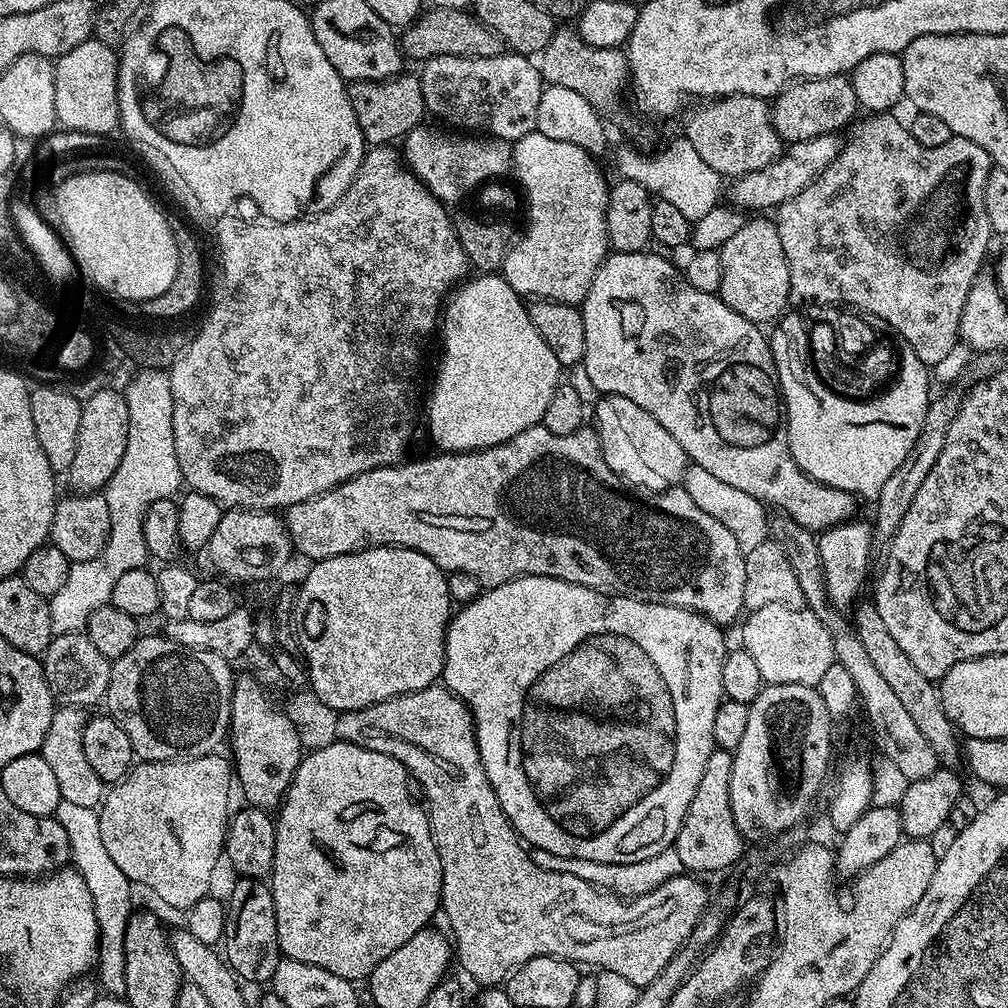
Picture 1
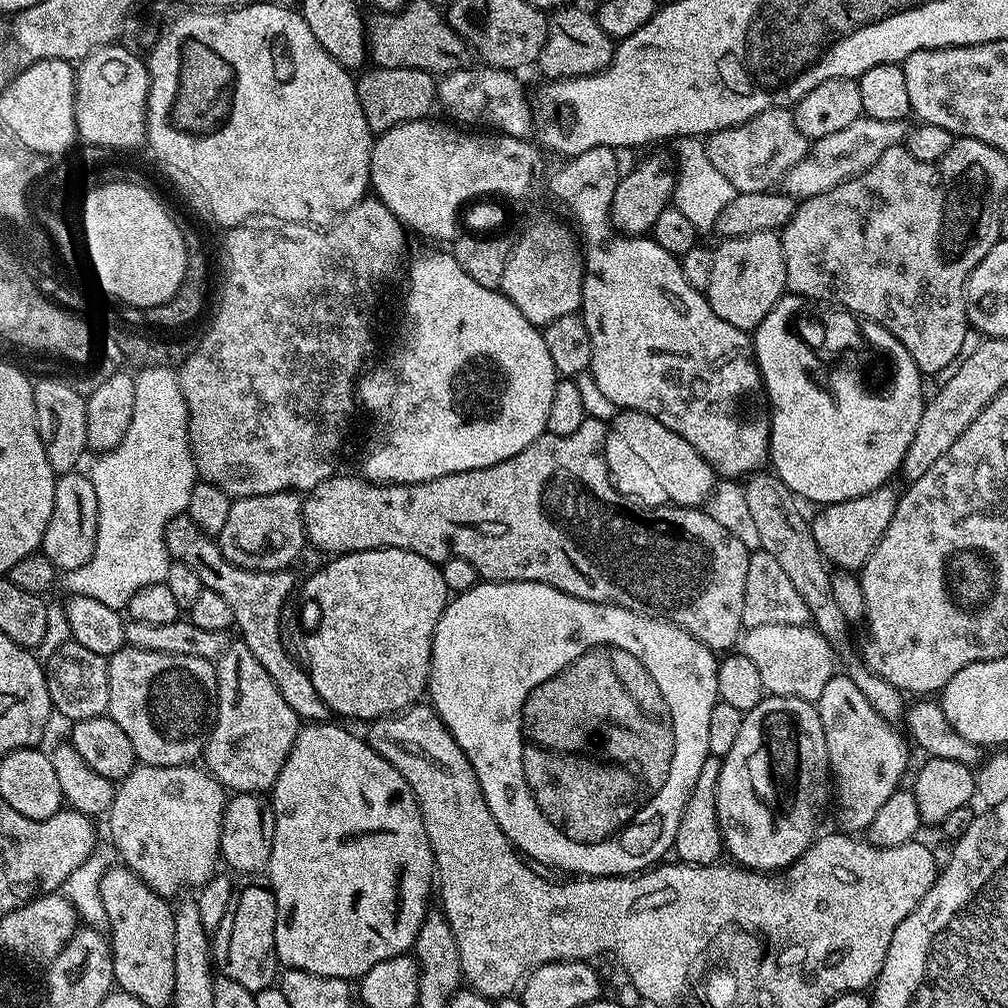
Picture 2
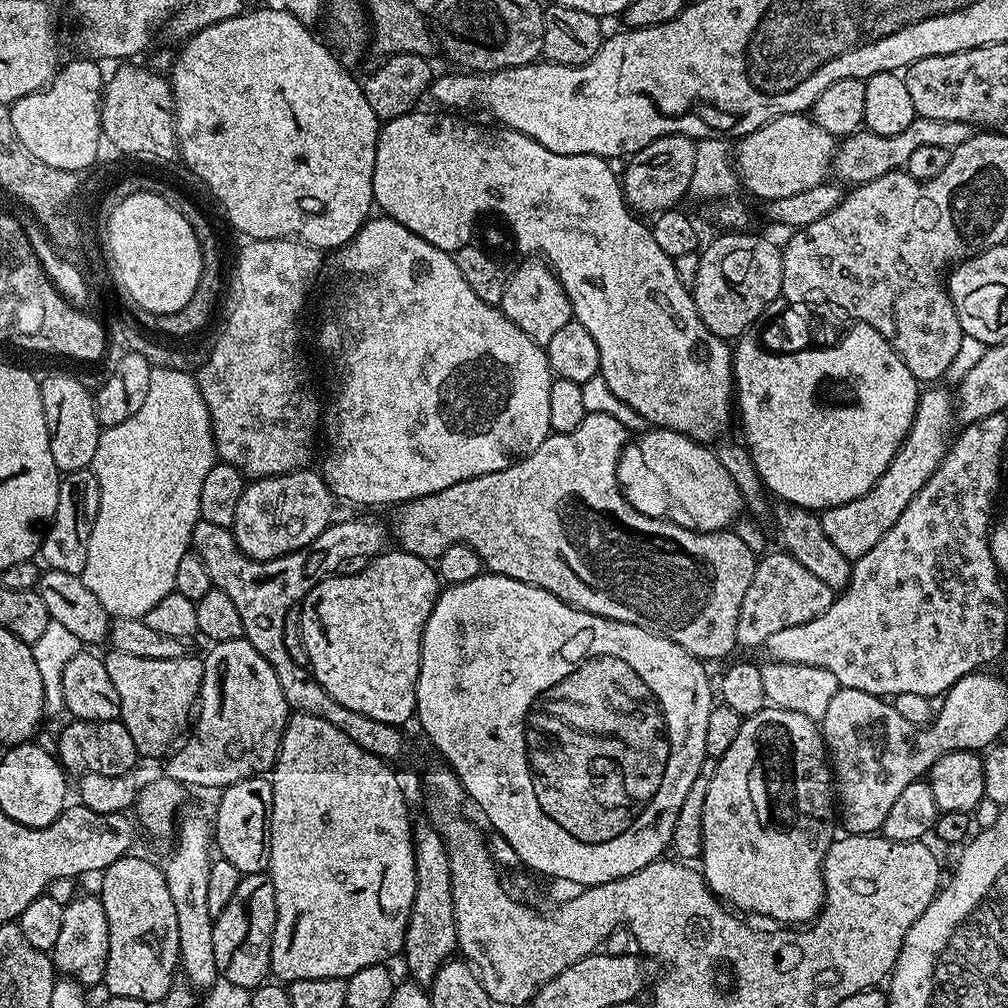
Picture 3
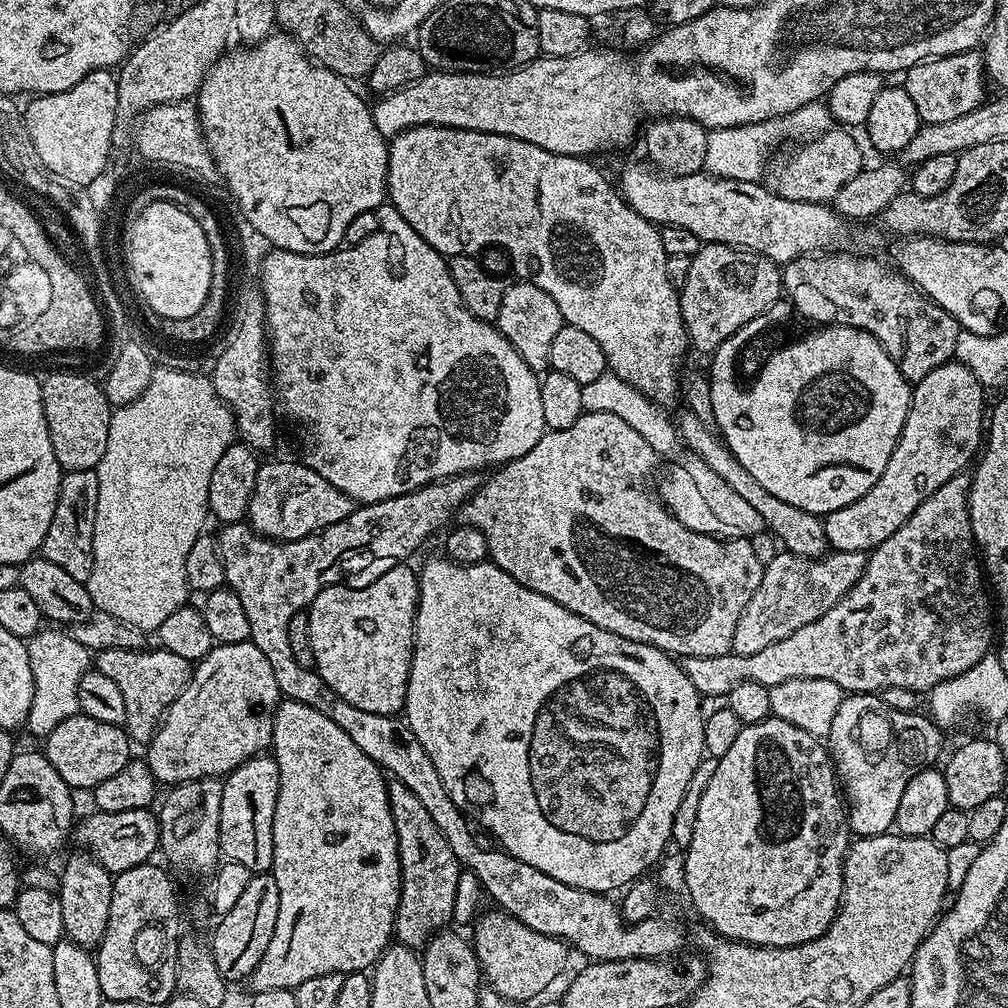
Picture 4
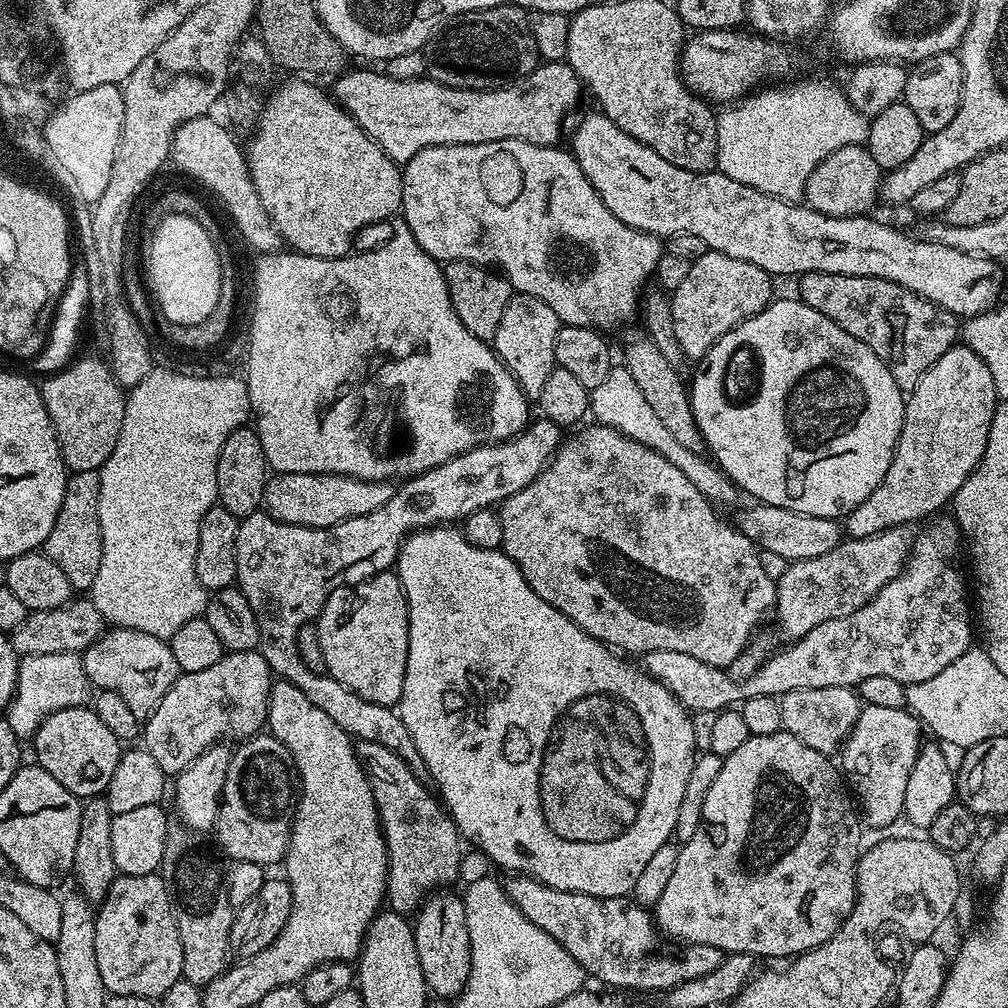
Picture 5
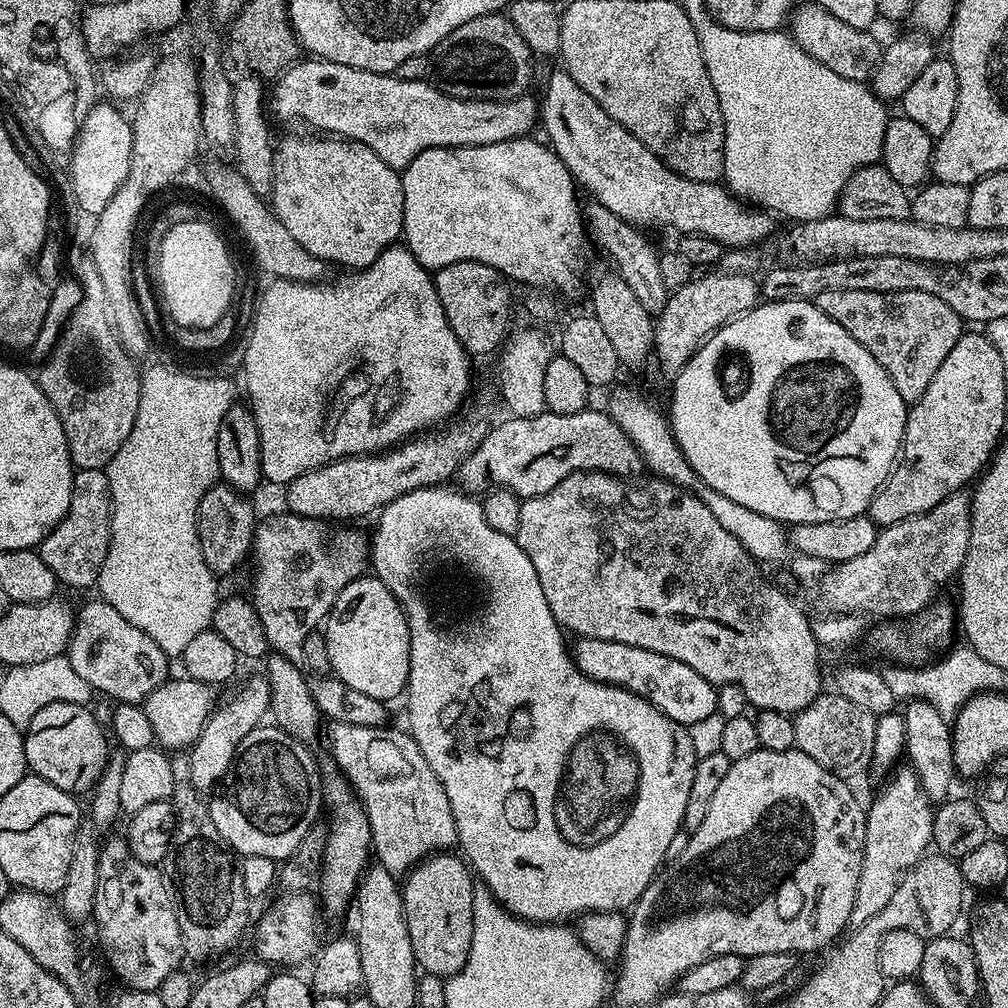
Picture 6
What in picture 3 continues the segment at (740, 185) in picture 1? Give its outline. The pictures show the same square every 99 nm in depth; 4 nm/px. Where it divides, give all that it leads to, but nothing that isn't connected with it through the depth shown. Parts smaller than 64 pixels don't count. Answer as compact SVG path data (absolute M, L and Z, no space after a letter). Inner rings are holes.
M917 116L916 121L910 126L906 126L906 130L902 130L902 134L893 136L883 136L861 130L852 133L851 136L843 137L839 141L836 155L832 157L830 172L837 181L843 182L845 185L865 184L874 178L882 178L882 174L890 174L903 169L908 163L910 154L914 154L914 150L918 150L918 146L942 146L954 149L962 146L962 142L969 140L972 135L974 135L973 125L966 122L946 122L925 116Z

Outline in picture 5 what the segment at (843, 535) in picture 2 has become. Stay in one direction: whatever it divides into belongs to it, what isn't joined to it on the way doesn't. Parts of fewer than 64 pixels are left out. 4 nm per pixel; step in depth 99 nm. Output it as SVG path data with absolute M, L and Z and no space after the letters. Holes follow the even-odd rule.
M963 342L953 344L922 378L918 378L918 386L907 393L904 406L904 425L896 443L896 452L892 456L890 470L882 478L882 482L846 518L846 532L852 538L866 538L888 528L915 525L915 520L923 516L931 517L940 507L947 505L956 492L970 478L970 474L978 466L982 454L990 438L990 422L996 413L998 397L994 386L994 377L986 362L982 360Z

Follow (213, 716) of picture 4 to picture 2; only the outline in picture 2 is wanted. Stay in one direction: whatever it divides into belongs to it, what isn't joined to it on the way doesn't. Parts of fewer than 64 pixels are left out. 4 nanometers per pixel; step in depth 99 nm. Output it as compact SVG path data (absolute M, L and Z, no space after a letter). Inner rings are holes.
M243 642L229 643L228 649L215 661L215 665L218 678L216 724L212 728L212 733L208 735L208 745L204 747L202 757L203 763L207 771L211 772L215 780L229 793L271 793L278 774L282 774L282 766L286 766L286 758L294 746L296 736L300 733L302 721L294 714L294 710L290 710L278 686L274 686L274 678L266 674L262 662L258 662L258 658L250 654L250 650Z

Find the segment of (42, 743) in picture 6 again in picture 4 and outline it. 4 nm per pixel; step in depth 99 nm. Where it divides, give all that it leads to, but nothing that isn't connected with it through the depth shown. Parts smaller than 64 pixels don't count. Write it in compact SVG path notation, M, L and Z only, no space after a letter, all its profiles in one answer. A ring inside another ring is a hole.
M77 714L66 718L43 741L42 751L44 757L62 774L62 782L66 782L69 788L79 790L91 790L96 788L106 778L114 778L114 774L121 772L128 761L133 759L133 741L129 740L127 731L119 724L110 722L98 722L98 718L90 718L83 714Z

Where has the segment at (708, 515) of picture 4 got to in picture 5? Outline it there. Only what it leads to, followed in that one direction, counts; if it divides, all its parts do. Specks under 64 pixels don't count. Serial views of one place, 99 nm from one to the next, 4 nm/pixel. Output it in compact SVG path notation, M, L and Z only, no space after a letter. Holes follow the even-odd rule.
M759 502L751 506L752 512L744 512L737 520L734 520L735 527L743 536L750 538L753 544L770 550L770 554L780 555L786 561L822 558L822 554L830 554L830 550L834 550L842 539L840 520L803 516L794 510Z

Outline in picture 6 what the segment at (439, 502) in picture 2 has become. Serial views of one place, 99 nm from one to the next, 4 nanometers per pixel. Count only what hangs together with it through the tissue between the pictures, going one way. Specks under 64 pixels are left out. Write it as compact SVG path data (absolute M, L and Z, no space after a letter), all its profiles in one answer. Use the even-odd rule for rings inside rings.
M575 472L562 478L554 490L541 496L529 496L521 503L520 525L515 538L518 546L526 550L526 558L534 562L534 571L538 573L538 582L542 582L542 594L546 594L550 614L554 614L565 633L572 635L573 632L573 637L585 640L598 638L606 642L638 646L642 650L654 650L654 654L666 654L666 658L686 662L686 666L690 666L690 670L698 670L706 682L717 686L736 683L745 691L749 705L757 704L755 707L759 711L778 710L795 714L810 706L810 702L814 702L822 692L819 664L822 645L812 632L813 621L804 617L803 610L792 601L793 597L789 593L778 590L769 577L767 580L760 573L762 568L755 557L717 521L695 491L687 491L661 478L650 480L649 484L632 484L636 482L612 476L609 472Z

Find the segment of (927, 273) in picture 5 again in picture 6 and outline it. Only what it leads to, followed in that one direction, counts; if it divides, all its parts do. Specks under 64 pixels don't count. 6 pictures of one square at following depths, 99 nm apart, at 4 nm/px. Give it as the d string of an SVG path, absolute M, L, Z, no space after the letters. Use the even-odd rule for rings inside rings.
M557 70L549 74L544 97L541 95L538 100L538 120L548 135L547 143L570 170L577 185L581 189L589 188L593 201L606 206L626 223L644 230L677 228L680 234L693 232L714 238L728 250L752 248L772 232L773 217L737 198L723 183L687 180L666 167L630 134L630 130L610 118L610 114L574 82L569 72Z

